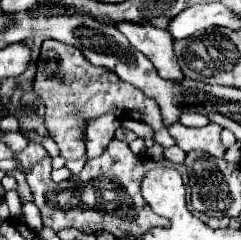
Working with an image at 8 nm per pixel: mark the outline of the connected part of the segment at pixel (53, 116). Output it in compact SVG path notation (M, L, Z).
M53 39L43 41L41 53L37 59L35 79L33 79L33 91L43 93L43 105L47 109L47 113L45 113L47 131L61 149L61 155L65 159L79 159L85 156L85 121L91 121L93 117L101 117L105 113L113 113L119 119L131 117L131 119L145 121L155 131L159 129L159 145L161 147L167 149L167 147L175 145L173 137L169 135L167 127L161 121L159 107L153 99L147 99L133 85L117 79L115 73L95 67L95 65L89 65L89 61L85 61L85 55L73 45L57 43Z

